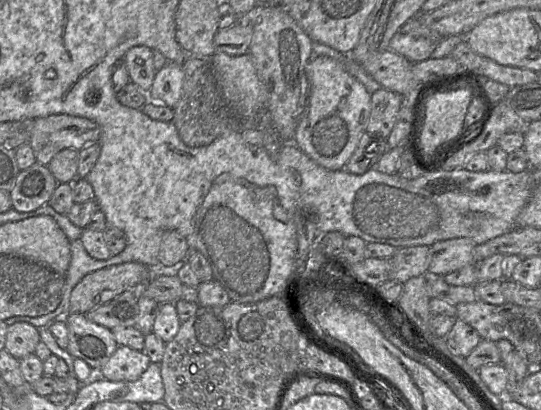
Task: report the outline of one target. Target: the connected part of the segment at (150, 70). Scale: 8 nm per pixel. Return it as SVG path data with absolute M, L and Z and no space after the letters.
M134 46L125 53L123 61L128 70L130 82L149 91L157 72L153 64L153 51L147 46Z

